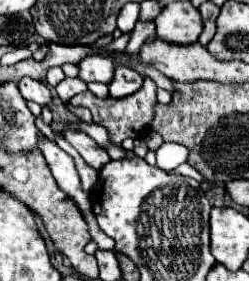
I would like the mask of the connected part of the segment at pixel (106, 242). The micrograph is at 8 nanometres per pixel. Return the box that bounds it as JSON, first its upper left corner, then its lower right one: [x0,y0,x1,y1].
[85,212,115,250]

